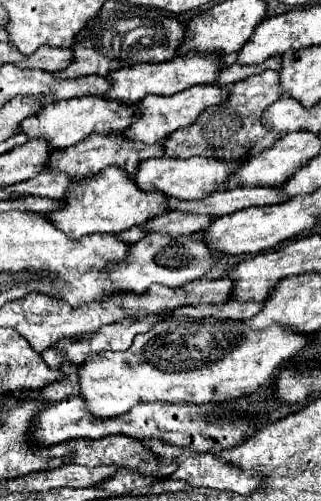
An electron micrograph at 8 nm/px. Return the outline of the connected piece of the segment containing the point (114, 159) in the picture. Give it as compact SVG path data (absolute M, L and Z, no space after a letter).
M119 133L95 135L95 137L87 137L79 143L71 145L69 149L55 151L51 155L51 169L65 171L67 175L81 179L81 177L89 177L93 173L99 173L107 165L117 165L117 167L125 169L127 175L135 177L139 163L145 159L151 159L151 157L163 157L163 141L159 141L159 145L143 145L141 141L119 141Z

